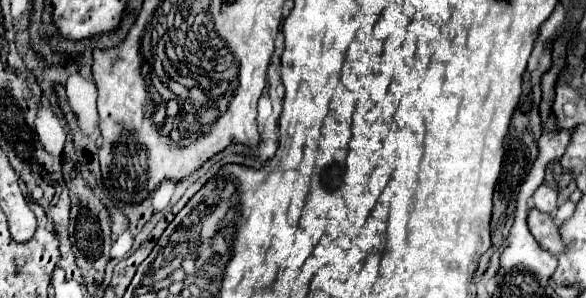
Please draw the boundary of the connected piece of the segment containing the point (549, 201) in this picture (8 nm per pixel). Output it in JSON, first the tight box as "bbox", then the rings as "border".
{"bbox":[533,184,557,214],"border":[[[541,184],[535,190],[535,194],[533,194],[533,204],[535,204],[537,210],[547,212],[547,214],[553,214],[555,208],[557,208],[557,190],[551,188],[551,186]]]}

